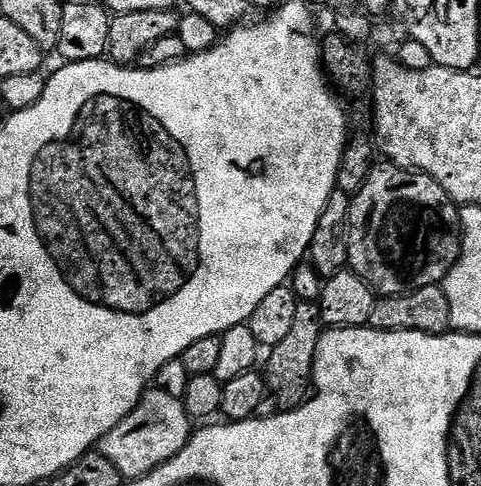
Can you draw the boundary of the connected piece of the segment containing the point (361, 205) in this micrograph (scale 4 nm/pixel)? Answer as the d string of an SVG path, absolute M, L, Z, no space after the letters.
M385 161L374 166L367 185L352 196L349 214L348 266L369 282L378 296L409 295L425 286L444 284L449 271L461 256L461 223L458 204L429 175L408 167L395 167Z

